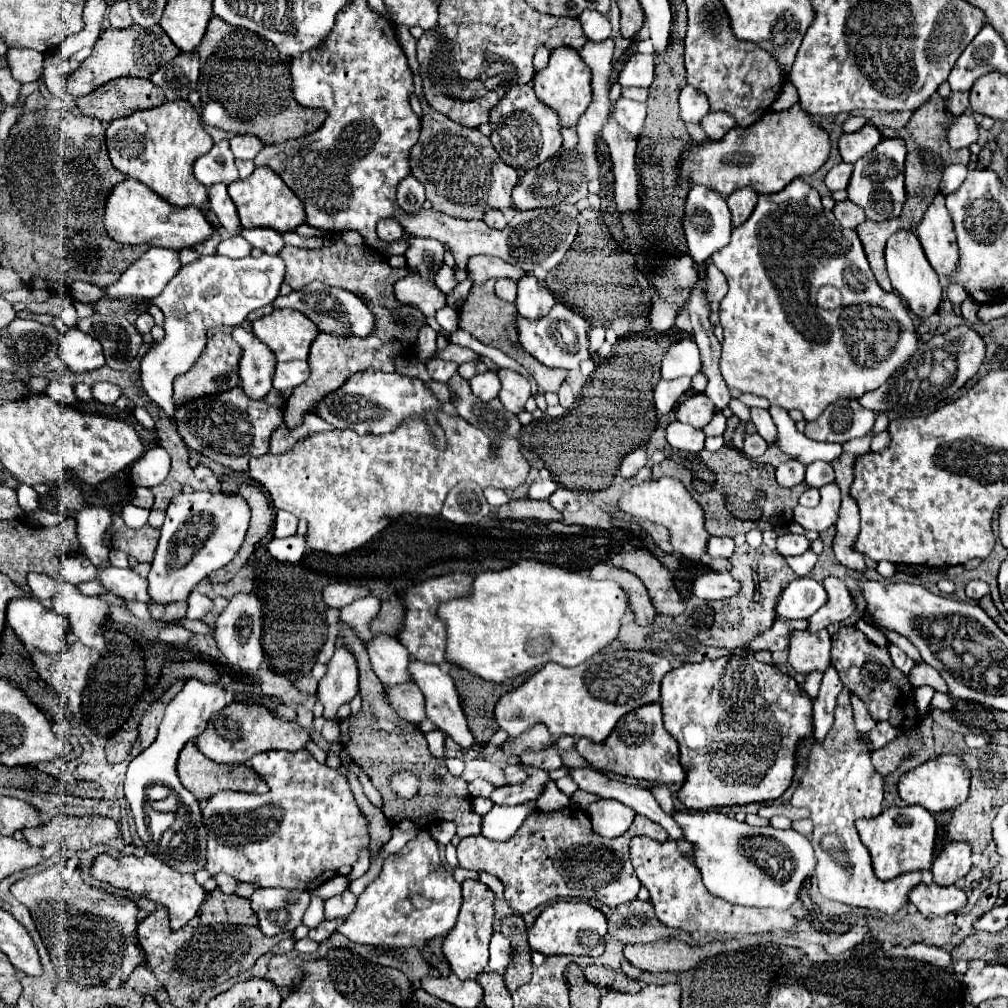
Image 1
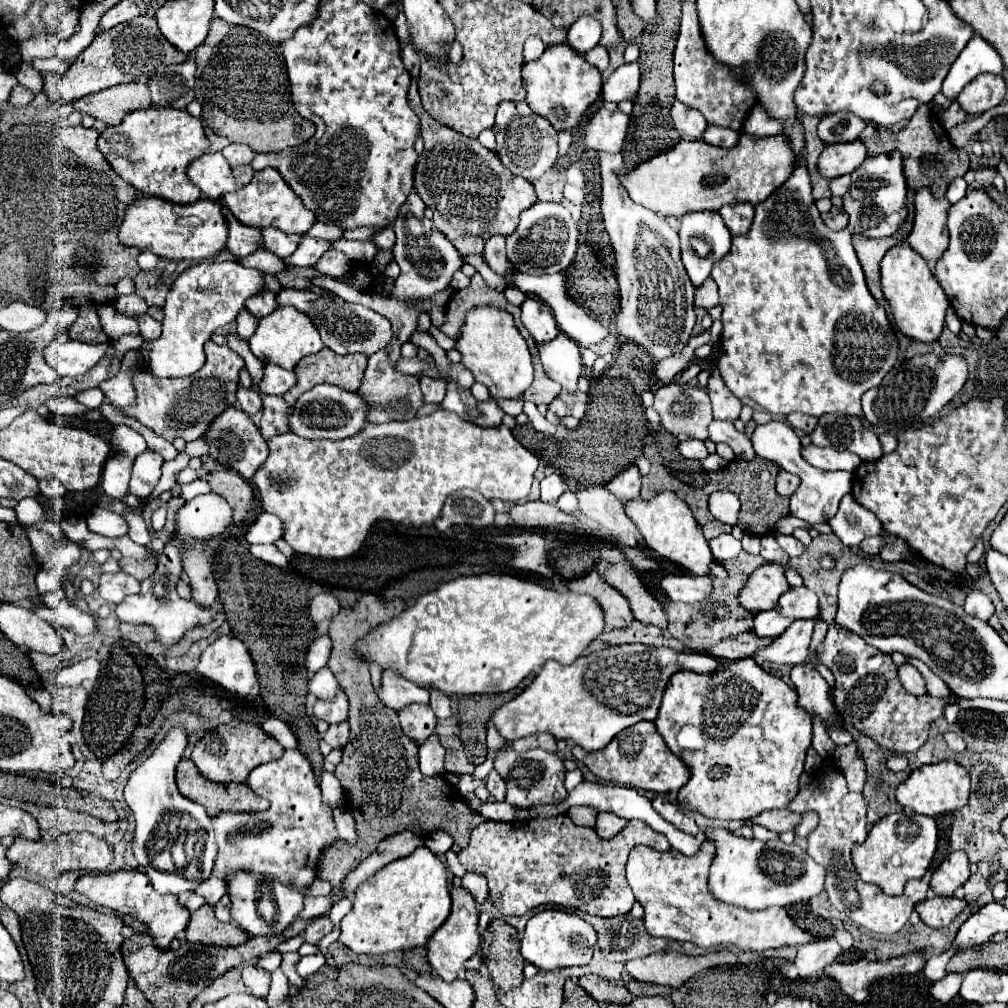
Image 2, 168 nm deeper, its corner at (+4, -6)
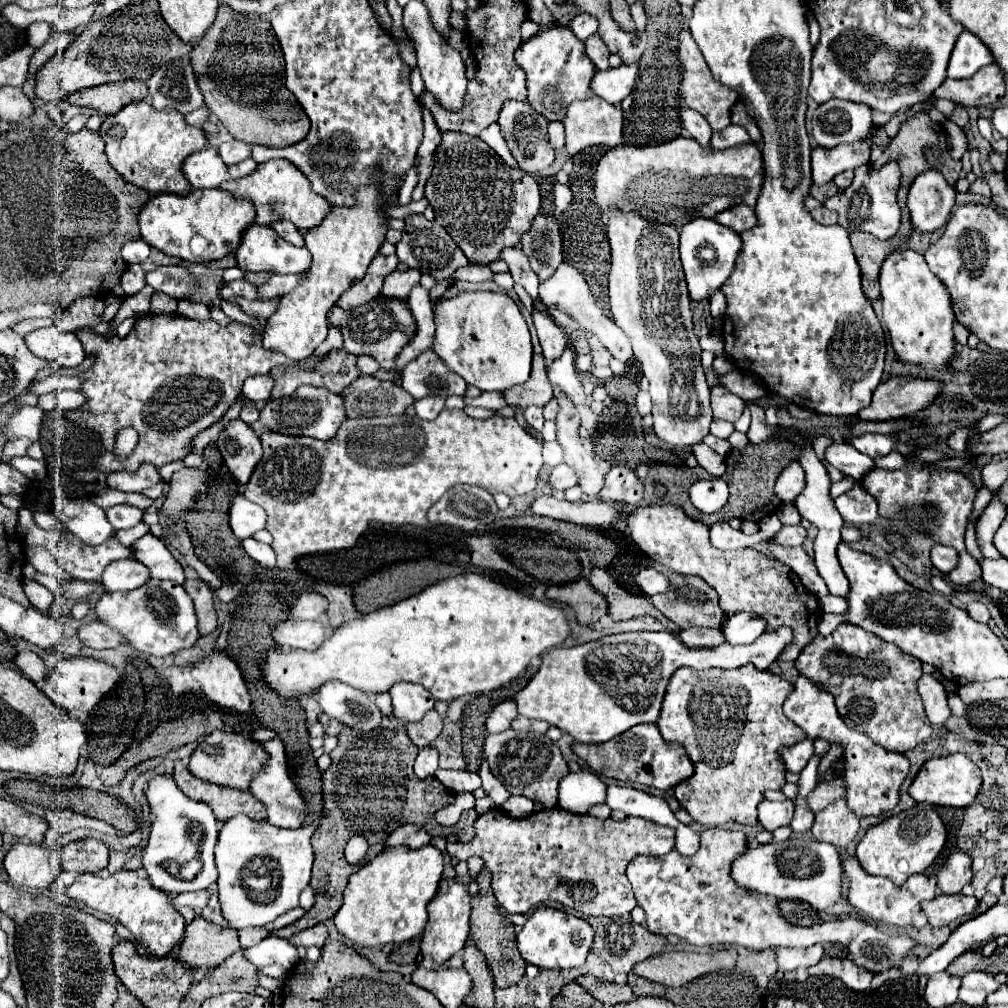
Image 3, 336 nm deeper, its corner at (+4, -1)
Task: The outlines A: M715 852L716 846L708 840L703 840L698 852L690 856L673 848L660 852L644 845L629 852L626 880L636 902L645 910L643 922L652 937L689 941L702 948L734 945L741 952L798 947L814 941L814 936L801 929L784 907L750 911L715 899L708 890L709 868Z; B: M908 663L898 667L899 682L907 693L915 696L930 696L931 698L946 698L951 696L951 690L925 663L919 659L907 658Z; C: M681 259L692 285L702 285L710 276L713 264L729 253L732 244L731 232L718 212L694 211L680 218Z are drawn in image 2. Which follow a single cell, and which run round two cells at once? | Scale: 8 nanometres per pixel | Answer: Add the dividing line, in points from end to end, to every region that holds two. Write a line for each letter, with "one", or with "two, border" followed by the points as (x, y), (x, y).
A: one
B: two, border (908, 663), (921, 674), (925, 683), (925, 694)
C: one

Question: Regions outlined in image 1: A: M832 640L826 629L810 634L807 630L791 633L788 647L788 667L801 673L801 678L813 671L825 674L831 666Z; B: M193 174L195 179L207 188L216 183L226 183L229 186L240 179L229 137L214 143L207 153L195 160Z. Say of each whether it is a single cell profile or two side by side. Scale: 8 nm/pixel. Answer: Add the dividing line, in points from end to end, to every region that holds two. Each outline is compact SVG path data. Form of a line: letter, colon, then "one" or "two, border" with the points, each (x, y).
A: one
B: one

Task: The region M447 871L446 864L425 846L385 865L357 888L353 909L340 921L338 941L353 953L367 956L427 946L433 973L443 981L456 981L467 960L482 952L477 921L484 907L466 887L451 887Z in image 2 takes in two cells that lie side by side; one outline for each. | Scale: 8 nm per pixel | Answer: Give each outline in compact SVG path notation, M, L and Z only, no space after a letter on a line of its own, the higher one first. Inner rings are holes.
M425 846L415 849L415 852L410 856L403 857L402 860L395 860L385 865L384 869L369 877L357 888L357 892L352 898L353 909L340 921L341 933L338 941L353 953L367 956L388 954L392 951L403 953L416 947L428 945L435 930L447 921L451 913L451 886L447 881L447 871L446 864Z
M451 887L450 895L452 899L451 913L447 921L435 930L428 945L426 945L428 949L427 958L433 973L447 982L456 981L459 977L459 971L466 969L467 960L482 952L482 935L477 930L477 921L479 921L481 910L484 909L466 887Z

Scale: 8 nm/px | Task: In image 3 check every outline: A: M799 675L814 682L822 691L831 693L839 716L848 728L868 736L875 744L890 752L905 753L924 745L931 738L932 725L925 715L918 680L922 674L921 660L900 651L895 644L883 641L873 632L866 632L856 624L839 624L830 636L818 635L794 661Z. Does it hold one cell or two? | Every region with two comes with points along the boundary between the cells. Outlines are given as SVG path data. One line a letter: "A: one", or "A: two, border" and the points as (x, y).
A: one

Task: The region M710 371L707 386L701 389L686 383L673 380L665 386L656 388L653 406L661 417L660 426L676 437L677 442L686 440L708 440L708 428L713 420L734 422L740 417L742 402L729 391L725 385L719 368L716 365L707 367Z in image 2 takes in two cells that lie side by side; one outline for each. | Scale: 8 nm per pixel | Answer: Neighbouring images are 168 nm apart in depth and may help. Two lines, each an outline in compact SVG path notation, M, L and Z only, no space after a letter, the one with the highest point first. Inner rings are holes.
M715 364L707 369L710 376L704 390L710 398L714 420L734 422L740 417L742 402L729 391Z
M673 380L665 386L656 388L653 406L661 417L660 426L676 437L677 442L686 440L708 440L708 428L713 422L712 404L706 390L699 386Z

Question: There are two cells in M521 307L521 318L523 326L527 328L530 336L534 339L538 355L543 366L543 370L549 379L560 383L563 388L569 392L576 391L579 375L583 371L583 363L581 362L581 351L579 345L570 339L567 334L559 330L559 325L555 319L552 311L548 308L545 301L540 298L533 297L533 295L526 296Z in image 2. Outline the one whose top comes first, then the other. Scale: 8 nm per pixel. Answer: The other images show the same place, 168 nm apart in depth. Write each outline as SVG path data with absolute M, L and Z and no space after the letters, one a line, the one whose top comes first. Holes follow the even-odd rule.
M533 295L526 296L521 307L523 326L527 328L536 344L547 344L559 333L559 325L545 301Z
M563 331L547 344L536 344L543 370L549 379L560 383L569 392L576 391L583 371L579 345Z

